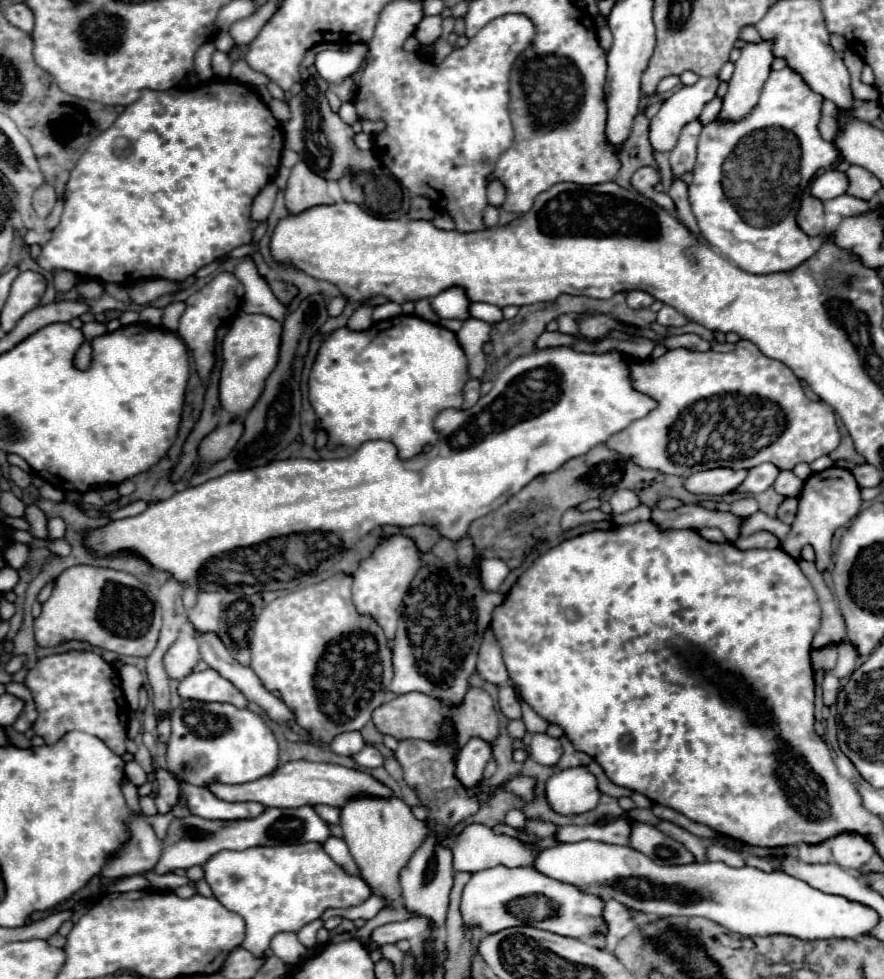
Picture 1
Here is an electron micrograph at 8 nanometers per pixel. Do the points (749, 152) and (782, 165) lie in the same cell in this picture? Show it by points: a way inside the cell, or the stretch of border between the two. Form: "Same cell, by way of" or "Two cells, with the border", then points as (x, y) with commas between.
Same cell, by way of (765, 172)

